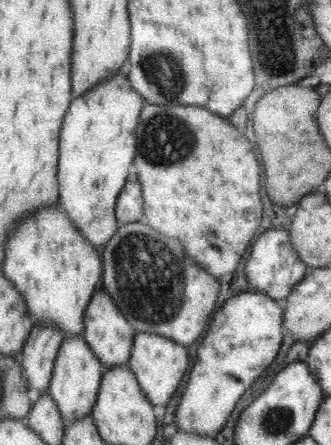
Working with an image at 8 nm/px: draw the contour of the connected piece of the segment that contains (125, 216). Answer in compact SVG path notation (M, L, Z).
M133 171L127 174L123 189L117 195L114 218L118 225L145 221L142 205L142 192L137 176Z

